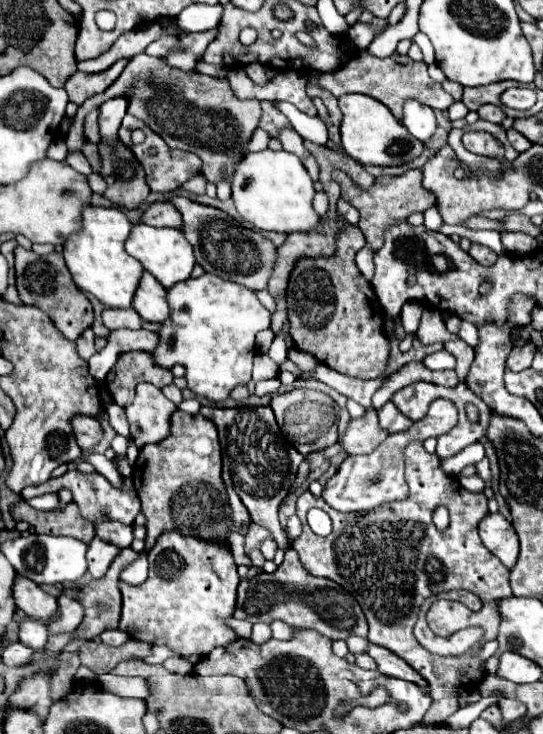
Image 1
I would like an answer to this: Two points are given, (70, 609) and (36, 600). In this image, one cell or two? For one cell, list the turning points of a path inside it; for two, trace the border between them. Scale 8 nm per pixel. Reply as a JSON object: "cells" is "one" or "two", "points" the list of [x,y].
{"cells":"two","points":[[48,624],[51,621],[53,621],[53,619],[57,618],[58,603],[56,598]]}

